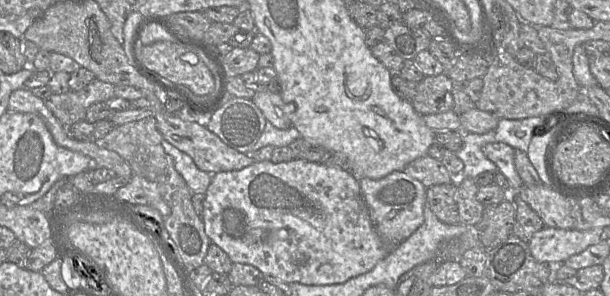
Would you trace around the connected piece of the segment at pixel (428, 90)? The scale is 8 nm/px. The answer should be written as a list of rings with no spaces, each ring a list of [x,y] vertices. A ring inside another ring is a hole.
[[[446,72],[425,76],[416,84],[416,94],[411,101],[420,115],[442,113],[453,108],[453,81]]]

